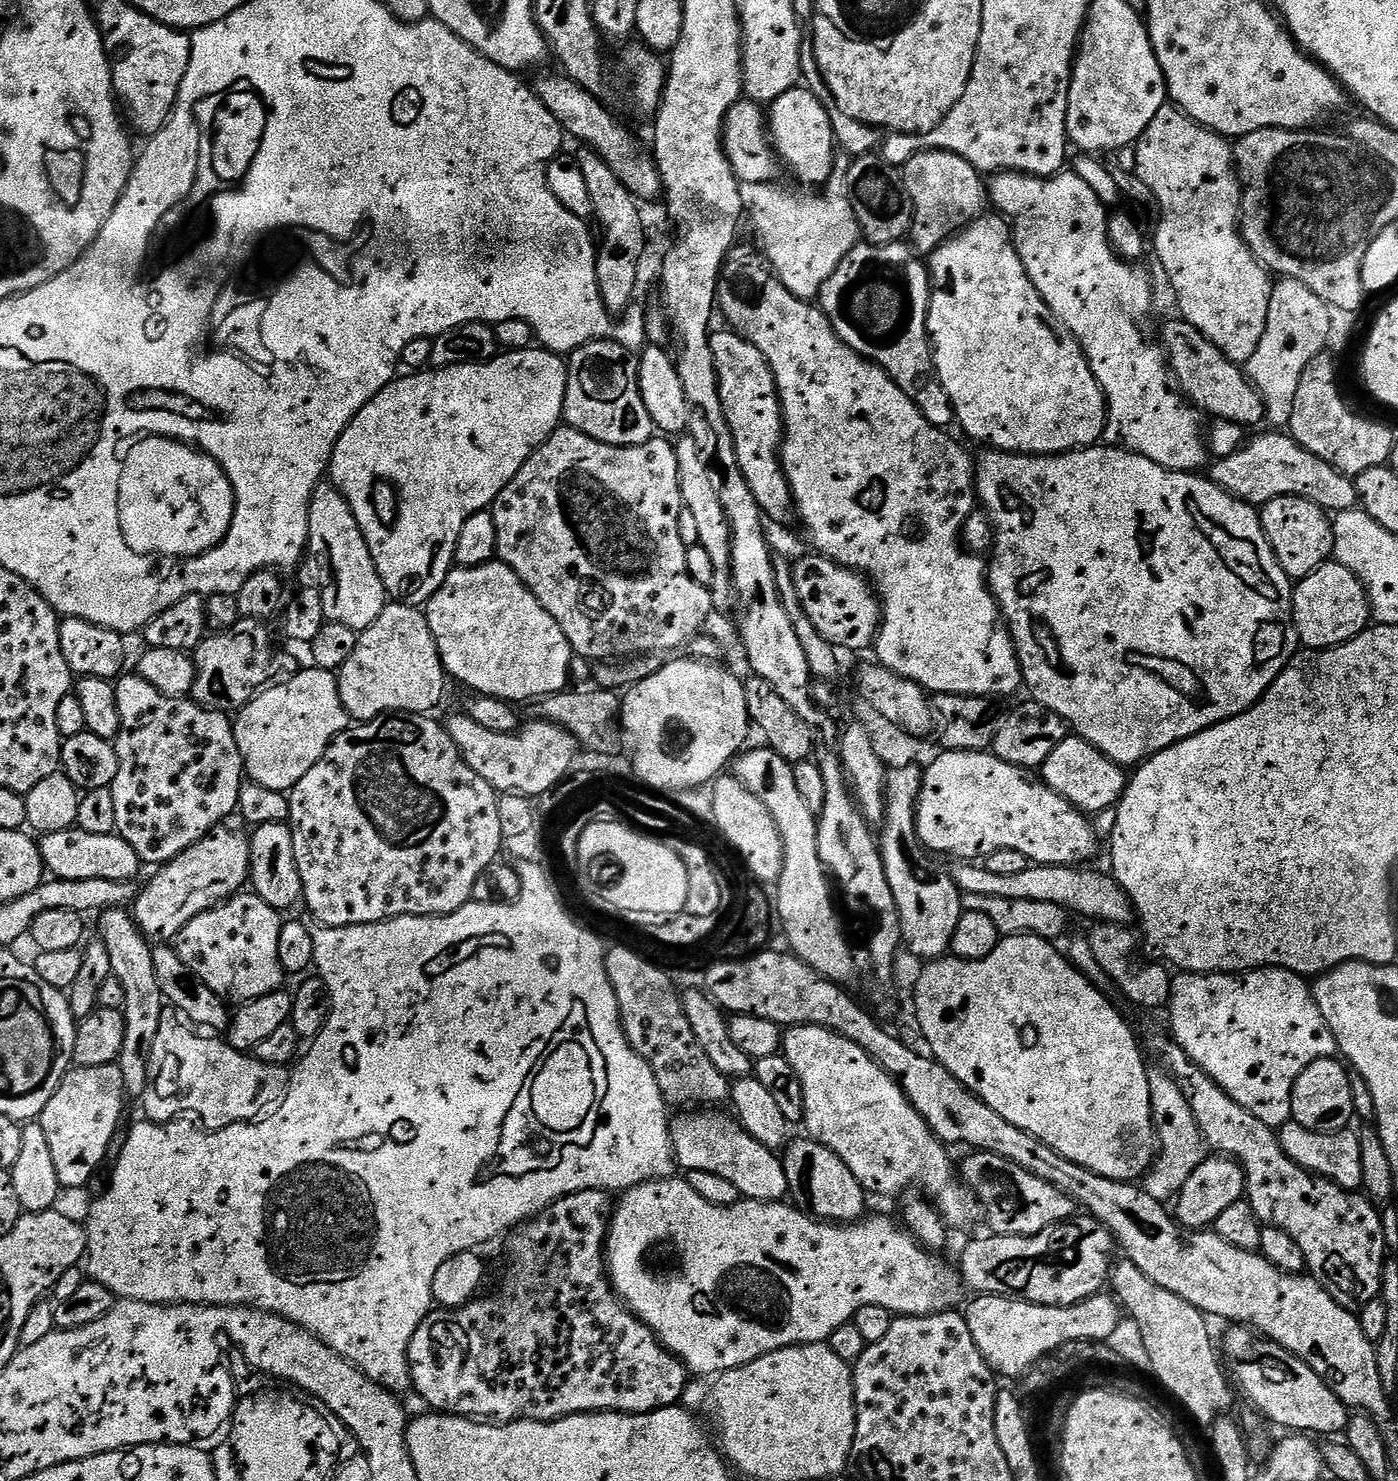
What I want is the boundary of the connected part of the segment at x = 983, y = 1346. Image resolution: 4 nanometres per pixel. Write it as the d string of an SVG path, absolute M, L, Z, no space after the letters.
M992 1293L972 1299L964 1310L971 1337L993 1373L1008 1378L1023 1377L1042 1357L1072 1341L1106 1342L1122 1319L1119 1303L1108 1294L1092 1296L1068 1307L1038 1306Z

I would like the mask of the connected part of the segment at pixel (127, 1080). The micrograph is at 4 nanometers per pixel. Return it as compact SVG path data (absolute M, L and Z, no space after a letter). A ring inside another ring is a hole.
M109 908L108 911L99 913L98 920L98 939L110 953L112 974L118 978L124 995L122 1011L126 1038L122 1041L122 1054L118 1061L124 1079L124 1090L129 1097L140 1098L147 1086L148 1063L154 1049L158 1024L166 1007L166 1001L158 986L158 978L154 978L153 945L141 936L140 928L124 908Z

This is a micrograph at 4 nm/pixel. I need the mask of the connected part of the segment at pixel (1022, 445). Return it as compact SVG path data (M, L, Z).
M985 214L980 219L974 221L972 224L967 224L961 232L951 236L945 244L941 244L935 252L931 253L930 259L927 261L928 270L930 273L930 295L928 298L928 338L932 342L932 367L936 374L936 379L940 381L940 385L946 390L948 400L952 403L952 411L954 413L955 423L960 423L960 428L972 440L977 440L978 443L984 444L980 446L991 446L998 452L1016 452L1020 456L1057 456L1063 452L1073 452L1075 448L1090 448L1093 447L1104 435L1104 423L1108 421L1108 403L1104 401L1104 392L1100 388L1100 384L1090 366L1088 360L1084 356L1084 351L1080 348L1080 343L1069 334L1065 328L1057 326L1052 319L1052 311L1046 306L1046 302L1038 294L1038 290L1034 286L1034 282L1030 282L1030 278L1026 274L1026 270L1020 261L1020 255L1016 252L1016 245L1012 242L1012 233L1009 225L1005 223L999 215Z

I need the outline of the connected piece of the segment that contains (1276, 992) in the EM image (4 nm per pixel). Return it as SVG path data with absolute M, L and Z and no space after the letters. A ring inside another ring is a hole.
M1254 968L1251 972L1180 972L1173 975L1172 978L1172 989L1166 1005L1167 1012L1168 1020L1172 1023L1170 1035L1176 1044L1182 1046L1185 1054L1207 1076L1214 1078L1214 1082L1218 1082L1220 1089L1231 1100L1238 1102L1238 1106L1250 1110L1250 1114L1254 1114L1254 1118L1266 1122L1266 1126L1270 1126L1273 1130L1278 1130L1283 1124L1292 1120L1292 1091L1298 1074L1302 1074L1302 1070L1306 1070L1306 1066L1310 1066L1310 1062L1327 1060L1335 1057L1338 1052L1334 1034L1330 1030L1326 1018L1322 1018L1322 1010L1318 1010L1316 999L1312 997L1309 981L1305 977L1299 976L1297 972L1287 972L1285 968Z

